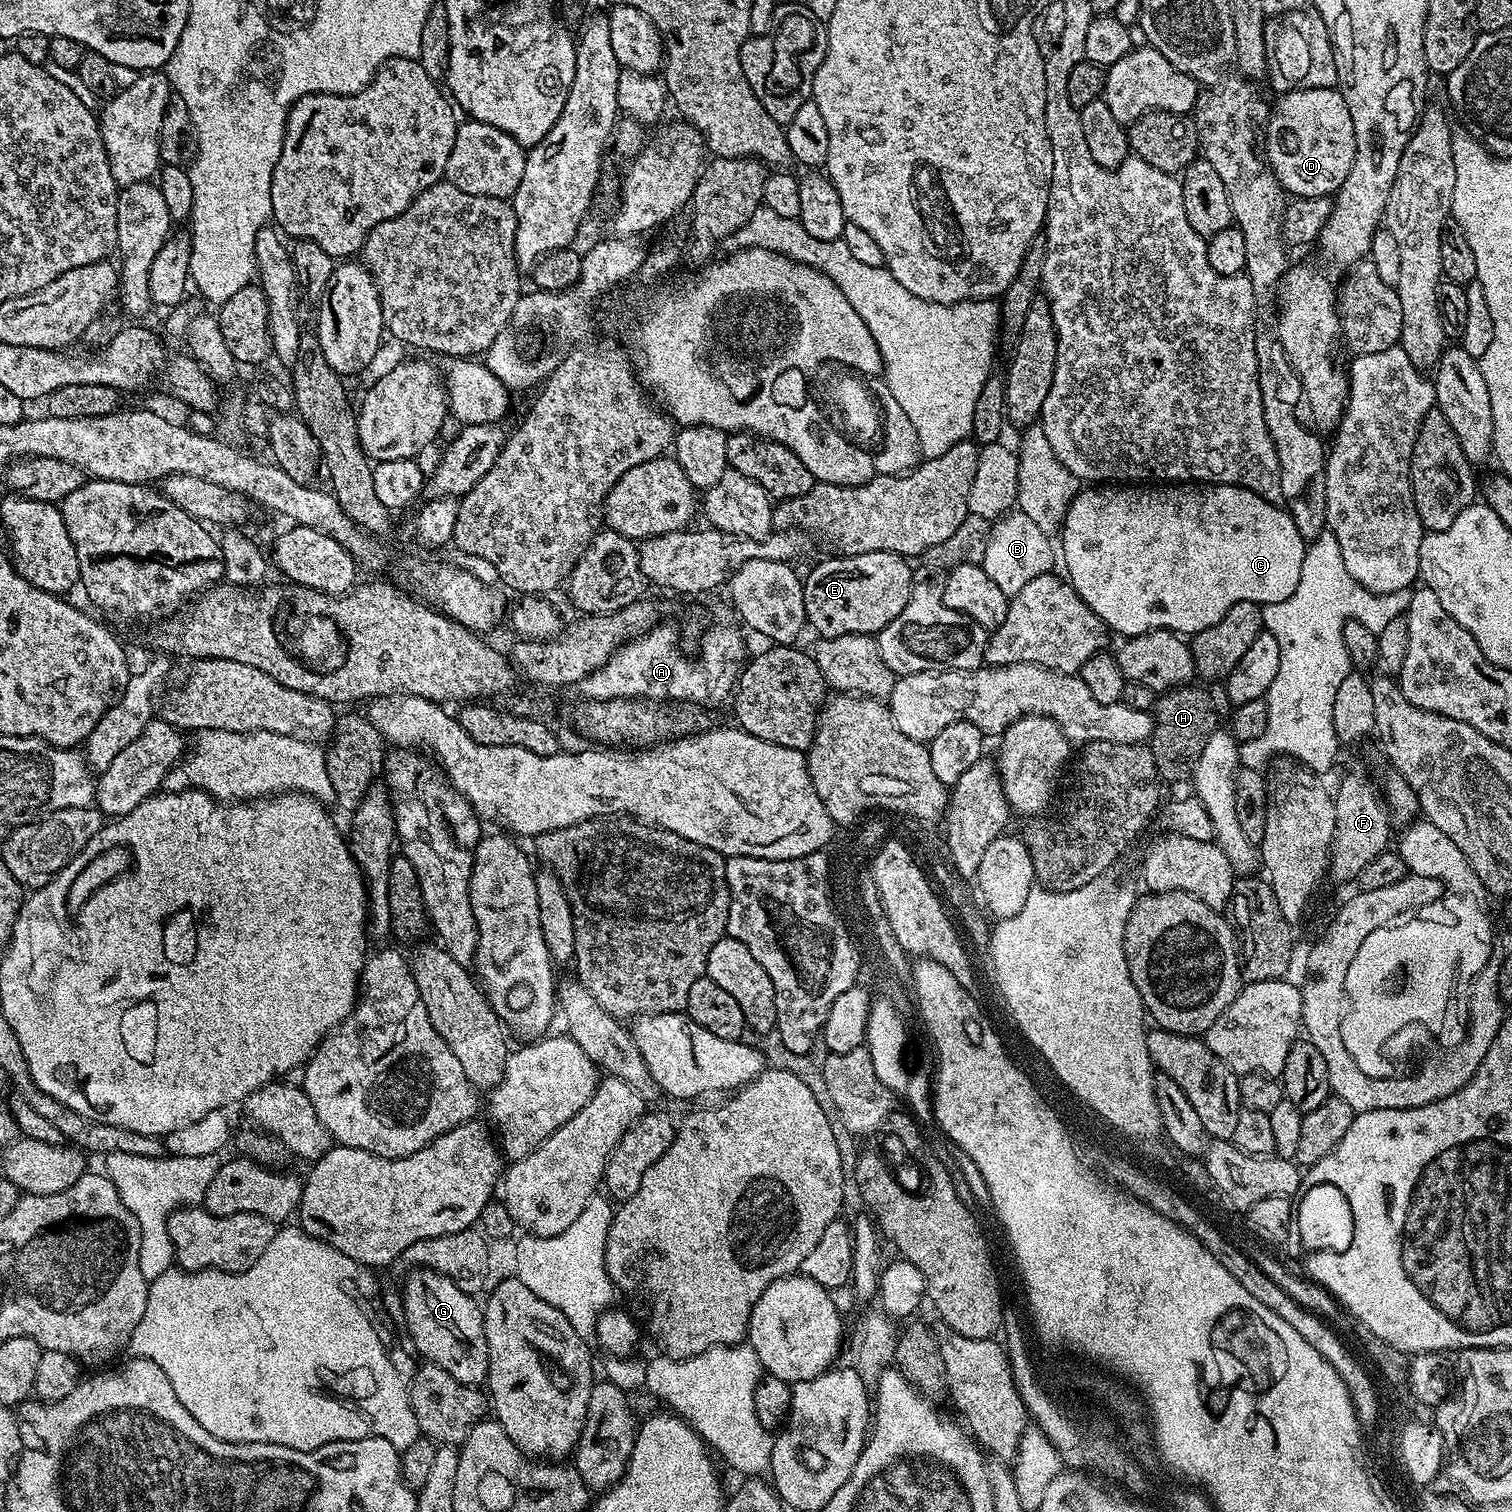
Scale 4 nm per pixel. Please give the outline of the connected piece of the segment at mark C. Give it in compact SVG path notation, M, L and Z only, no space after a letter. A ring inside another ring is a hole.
M1165 483L1163 486L1088 486L1085 490L1077 491L1077 494L1072 499L1072 504L1068 508L1067 514L1065 514L1064 523L1062 527L1062 535L1064 534L1064 564L1068 567L1068 573L1066 573L1067 579L1070 581L1072 588L1082 598L1083 602L1086 602L1090 610L1101 619L1101 622L1111 630L1120 635L1120 638L1127 638L1130 636L1137 636L1138 634L1146 634L1147 632L1153 632L1154 630L1162 630L1163 628L1168 632L1175 632L1177 634L1195 634L1206 630L1210 626L1214 626L1214 622L1218 622L1222 617L1227 614L1230 609L1238 602L1254 602L1261 606L1282 602L1284 599L1289 598L1290 594L1294 594L1294 589L1298 587L1298 578L1302 578L1302 562L1304 561L1304 553L1306 551L1306 541L1302 534L1298 532L1297 527L1294 524L1293 518L1290 518L1287 508L1280 504L1271 504L1266 498L1262 498L1258 494L1254 494L1250 490L1245 488L1239 488L1233 484L1204 484L1203 486L1189 486L1187 483Z

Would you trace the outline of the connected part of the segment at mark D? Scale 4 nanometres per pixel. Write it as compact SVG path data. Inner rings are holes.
M1297 87L1288 90L1280 101L1271 105L1264 128L1264 157L1268 167L1285 193L1299 198L1329 197L1340 188L1354 162L1357 140L1354 138L1354 122L1346 106L1344 96L1336 88Z

